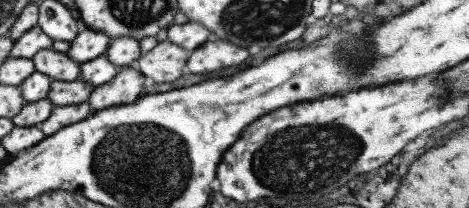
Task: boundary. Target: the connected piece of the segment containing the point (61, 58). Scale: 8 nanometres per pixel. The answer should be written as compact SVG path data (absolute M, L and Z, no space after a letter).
M52 48L38 50L32 55L31 61L36 72L46 74L52 81L72 82L79 78L79 63L70 60L64 52Z

